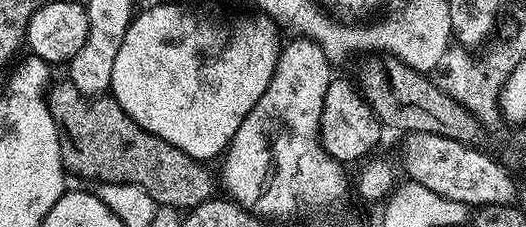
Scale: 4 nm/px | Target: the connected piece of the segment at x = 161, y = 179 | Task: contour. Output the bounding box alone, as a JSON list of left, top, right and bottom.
[45,81,217,209]

